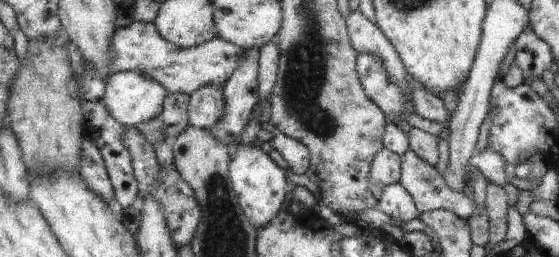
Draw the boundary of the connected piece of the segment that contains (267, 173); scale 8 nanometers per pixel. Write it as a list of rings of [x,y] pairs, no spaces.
[[[239,143],[230,161],[230,178],[243,213],[256,230],[271,225],[287,204],[291,184],[284,170],[273,162],[267,149],[261,150],[259,143],[251,145]]]

